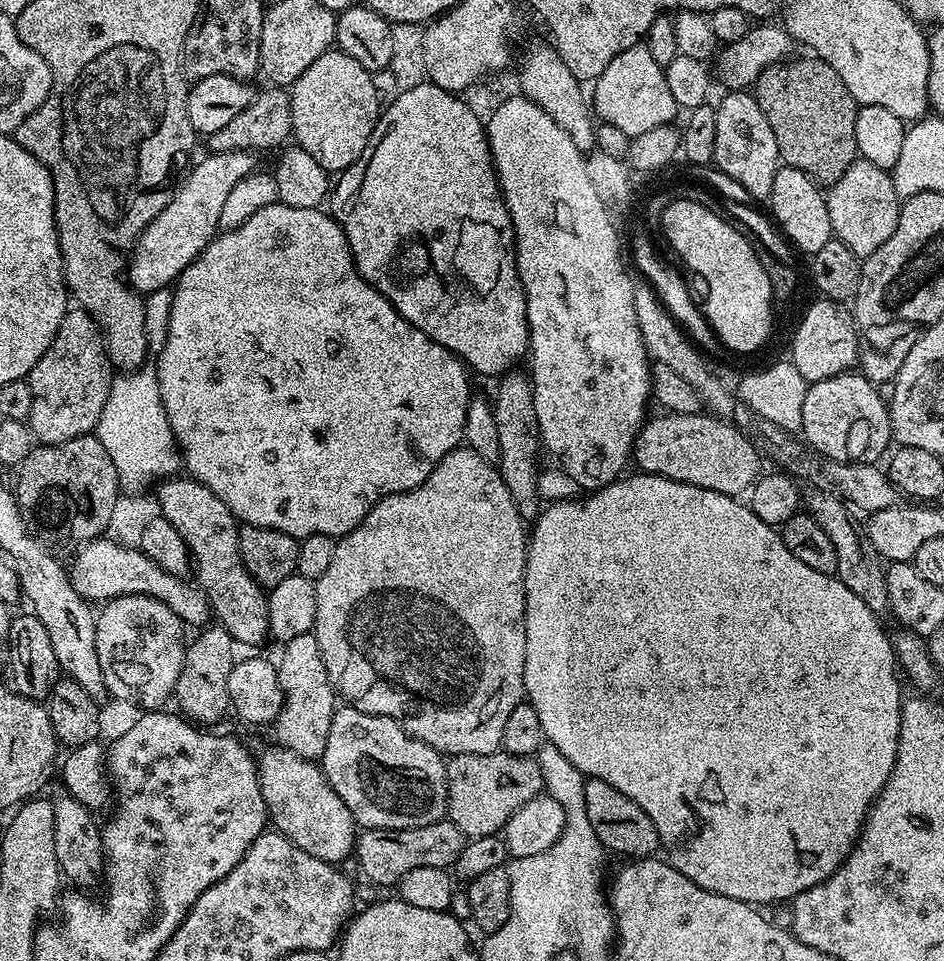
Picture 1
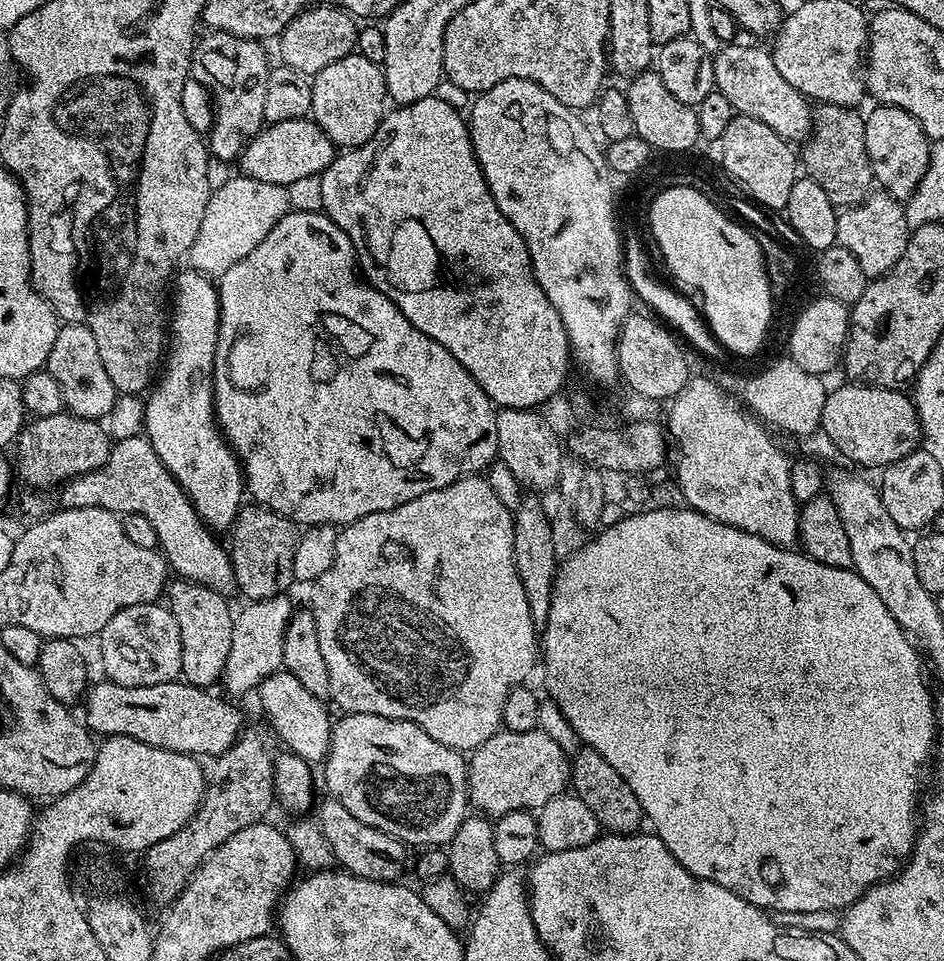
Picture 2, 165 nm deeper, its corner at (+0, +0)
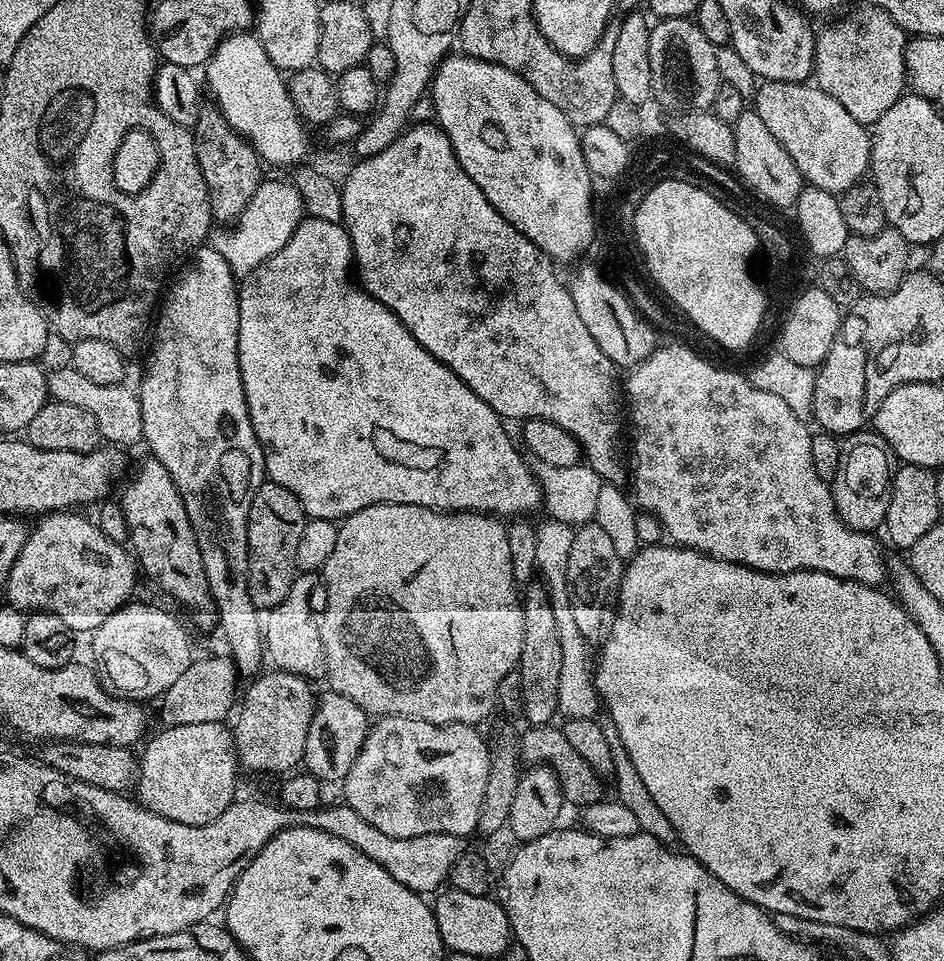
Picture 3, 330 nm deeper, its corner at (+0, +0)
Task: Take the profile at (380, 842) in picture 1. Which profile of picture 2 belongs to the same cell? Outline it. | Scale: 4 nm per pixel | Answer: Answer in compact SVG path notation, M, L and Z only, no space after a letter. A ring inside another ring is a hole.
M325 798L321 802L318 823L322 834L330 842L335 863L343 871L352 872L355 876L361 876L367 880L396 882L403 877L400 875L404 872L404 863L408 860L409 852L403 840L395 840L382 830L358 822L358 818L354 818L354 814L350 814L350 810L342 806L342 802L331 798Z

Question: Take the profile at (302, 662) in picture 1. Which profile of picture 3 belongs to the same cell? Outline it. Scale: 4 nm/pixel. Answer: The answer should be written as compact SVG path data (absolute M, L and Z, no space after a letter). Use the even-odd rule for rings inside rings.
M302 572L290 586L290 594L278 606L267 609L263 617L264 646L267 659L273 669L303 676L309 682L327 673L326 654L322 646L322 634L317 613L312 613L312 604L308 599L312 591L318 588L318 576L315 572Z

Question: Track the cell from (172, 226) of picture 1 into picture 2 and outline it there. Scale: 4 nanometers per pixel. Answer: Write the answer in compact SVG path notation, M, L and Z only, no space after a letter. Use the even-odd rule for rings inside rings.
M311 118L303 120L291 120L290 122L274 122L261 128L260 133L250 141L244 151L238 157L239 171L250 178L258 178L258 182L274 182L289 186L297 182L300 178L310 178L319 176L330 166L330 162L335 160L338 149L335 144L326 138L323 130L316 125L316 121Z

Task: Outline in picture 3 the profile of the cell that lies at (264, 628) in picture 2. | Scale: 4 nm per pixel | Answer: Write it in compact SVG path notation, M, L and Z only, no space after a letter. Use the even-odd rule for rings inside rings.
M227 655L212 656L209 660L193 659L192 664L178 677L178 682L174 682L174 686L170 686L170 690L166 690L162 697L160 712L164 715L164 724L171 726L174 724L197 724L198 722L224 722L229 718L228 711L232 708L232 703L238 700L238 692L236 696L236 680L238 681L238 673L236 665L232 663Z

